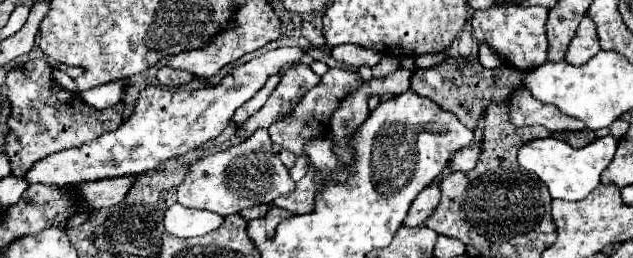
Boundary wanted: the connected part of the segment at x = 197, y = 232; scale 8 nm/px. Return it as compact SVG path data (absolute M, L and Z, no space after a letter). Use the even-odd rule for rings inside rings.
M174 203L164 215L166 233L176 237L200 237L220 227L220 223L222 223L222 217L212 211L186 209L178 203Z

